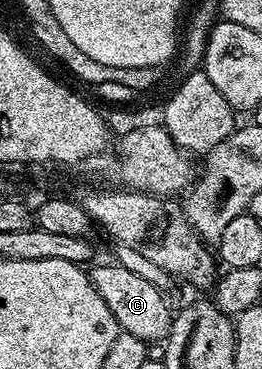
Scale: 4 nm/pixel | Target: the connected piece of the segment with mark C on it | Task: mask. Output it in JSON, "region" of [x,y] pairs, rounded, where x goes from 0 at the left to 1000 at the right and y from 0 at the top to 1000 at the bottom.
{"region":[[[385,713],[374,724],[344,721],[336,740],[347,772],[363,772],[408,837],[424,837],[458,894],[500,902],[500,913],[531,913],[561,935],[584,935],[595,919],[603,924],[641,919],[664,846],[645,843],[645,821],[630,813],[626,794],[576,759],[550,756],[531,737],[504,734],[462,713]]]}

